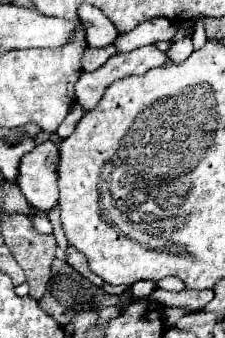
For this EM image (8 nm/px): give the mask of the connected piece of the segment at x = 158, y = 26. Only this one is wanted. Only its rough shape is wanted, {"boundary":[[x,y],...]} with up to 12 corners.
{"boundary":[[165,18],[139,24],[119,34],[113,44],[117,52],[171,42],[177,26]]}

